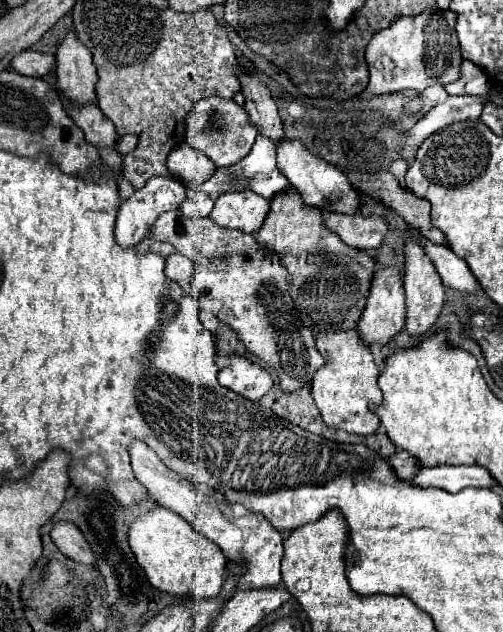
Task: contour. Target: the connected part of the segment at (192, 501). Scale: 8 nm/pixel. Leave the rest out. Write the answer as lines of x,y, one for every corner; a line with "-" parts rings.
141,440
131,442
129,456
131,456
135,480
147,488
155,504
167,510
173,510
175,514
191,522
191,526
199,534
213,540
223,550
227,560
239,560
239,562
245,560
247,572
241,576
237,588
267,588
267,586
273,588
281,584
279,564
283,558
283,538
281,538
281,532
277,532
265,516
241,506
231,506
225,494
219,490
213,490
213,492
205,490
205,494
201,494
201,490
191,480
167,468
157,458
157,454
149,446
145,446
145,442

